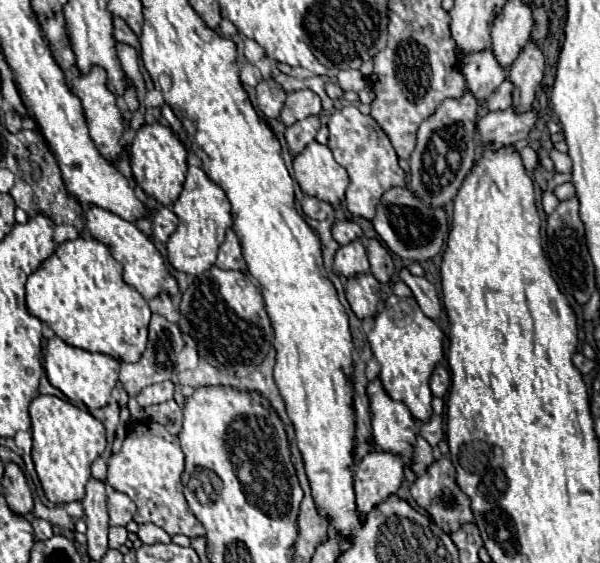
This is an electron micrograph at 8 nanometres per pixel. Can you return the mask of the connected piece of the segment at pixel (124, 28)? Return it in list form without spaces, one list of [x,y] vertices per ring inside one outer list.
[[[114,18],[114,36],[116,36],[116,40],[118,42],[122,42],[122,44],[128,44],[128,46],[132,46],[132,48],[136,48],[136,50],[140,50],[140,42],[138,42],[138,36],[132,32],[132,28],[122,20],[122,18]]]

